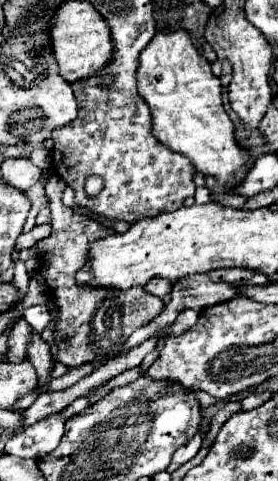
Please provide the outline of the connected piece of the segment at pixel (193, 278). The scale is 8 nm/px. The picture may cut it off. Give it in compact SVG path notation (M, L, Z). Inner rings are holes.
M188 275L184 279L178 279L172 289L172 299L164 307L164 311L152 323L144 325L136 333L132 333L128 337L128 343L124 343L124 351L120 355L126 355L132 347L144 343L144 339L148 339L148 335L156 335L156 331L160 331L160 327L170 325L178 317L180 311L184 311L184 309L204 311L220 301L228 301L228 299L236 299L236 297L240 297L236 287L232 287L228 283L212 283L208 275Z

